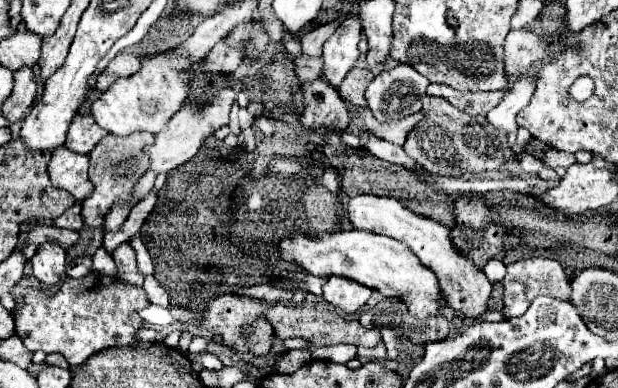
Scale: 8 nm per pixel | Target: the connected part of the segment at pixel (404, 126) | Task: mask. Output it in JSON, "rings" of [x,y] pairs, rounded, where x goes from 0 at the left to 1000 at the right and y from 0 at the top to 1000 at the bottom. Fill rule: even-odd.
{"rings":[[[587,278],[587,284],[581,284],[581,289],[584,289],[584,304],[591,309],[594,330],[597,330],[607,351],[613,351],[613,356],[620,356],[620,361],[626,361],[626,366],[633,366],[633,371],[639,371],[639,376],[649,376],[649,366],[655,361],[659,340],[665,340],[665,335],[675,325],[675,314],[678,314],[681,304],[688,304],[688,289],[681,284],[678,294],[659,299],[659,304],[652,304],[652,309],[639,309],[639,314],[629,314],[629,320],[617,320],[617,314],[610,314],[610,309],[600,299],[597,278]]]}

